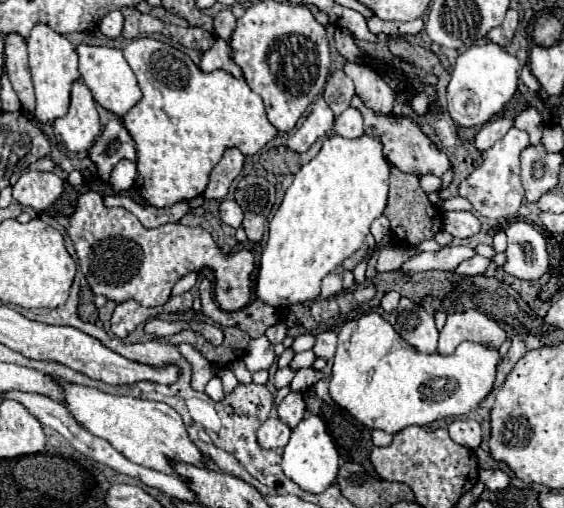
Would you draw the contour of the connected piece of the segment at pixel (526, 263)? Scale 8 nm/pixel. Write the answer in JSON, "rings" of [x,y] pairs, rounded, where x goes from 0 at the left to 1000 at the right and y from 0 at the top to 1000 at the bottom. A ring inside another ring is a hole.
{"rings":[[[913,435],[895,453],[899,465],[899,516],[892,531],[924,551],[949,551],[970,535],[970,492],[966,469],[949,441]]]}

